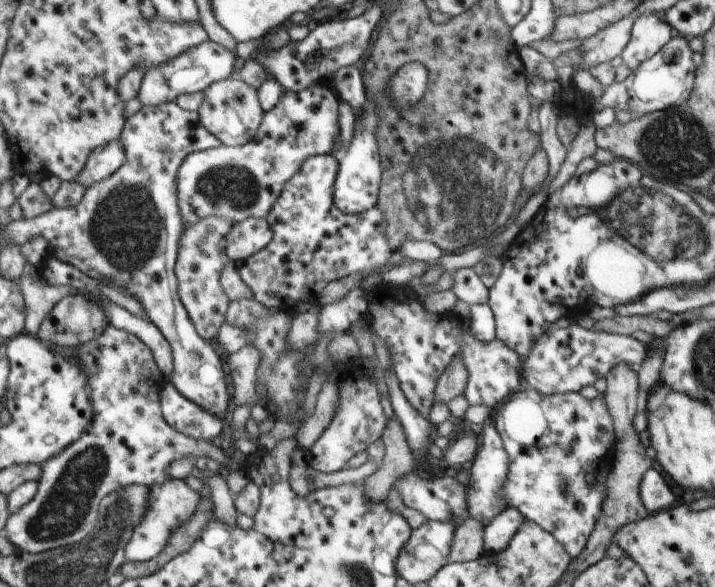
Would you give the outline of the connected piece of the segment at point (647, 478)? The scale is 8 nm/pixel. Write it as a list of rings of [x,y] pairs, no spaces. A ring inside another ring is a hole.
[[[651,466],[640,480],[639,496],[639,502],[643,503],[648,514],[668,509],[675,502],[671,488],[665,483],[663,476]]]

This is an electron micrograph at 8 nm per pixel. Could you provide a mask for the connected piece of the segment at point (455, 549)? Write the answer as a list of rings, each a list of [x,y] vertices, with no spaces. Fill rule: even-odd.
[[[467,516],[454,530],[452,543],[447,560],[449,563],[462,563],[475,560],[484,550],[484,526]]]

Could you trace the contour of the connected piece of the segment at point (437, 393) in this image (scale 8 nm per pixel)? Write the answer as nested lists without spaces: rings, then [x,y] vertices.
[[[455,355],[437,379],[433,389],[434,402],[446,403],[451,398],[463,394],[467,377],[468,372],[462,358]]]

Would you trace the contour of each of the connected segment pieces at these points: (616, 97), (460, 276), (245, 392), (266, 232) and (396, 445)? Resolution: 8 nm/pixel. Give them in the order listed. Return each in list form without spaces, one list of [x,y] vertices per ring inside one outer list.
[[[674,34],[651,58],[644,60],[619,83],[611,83],[603,87],[601,98],[602,107],[615,110],[630,110],[631,118],[637,118],[653,111],[662,111],[684,103],[692,91],[694,81],[692,51],[689,49],[688,38]]]
[[[460,267],[452,274],[452,288],[457,299],[468,305],[482,305],[488,302],[488,288],[481,282],[472,267]]]
[[[247,345],[236,353],[227,355],[226,362],[234,388],[234,400],[237,406],[255,406],[262,402],[258,397],[257,371],[261,364],[262,354],[258,348]]]
[[[249,217],[235,223],[228,236],[227,254],[231,261],[240,262],[272,243],[274,232],[267,219]]]
[[[389,410],[388,426],[381,440],[384,455],[371,475],[363,478],[364,495],[370,501],[383,501],[394,481],[413,470],[416,460],[408,447],[403,428]]]

